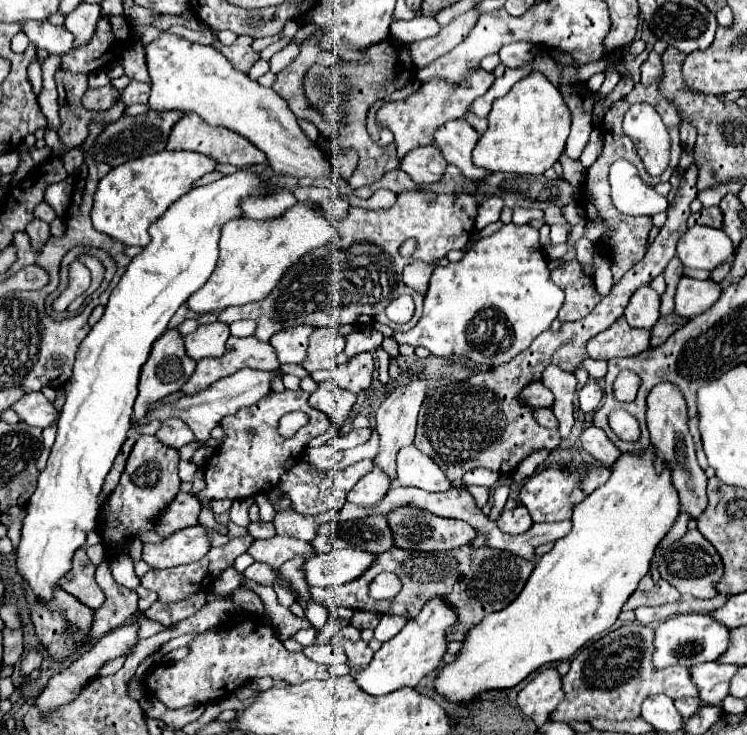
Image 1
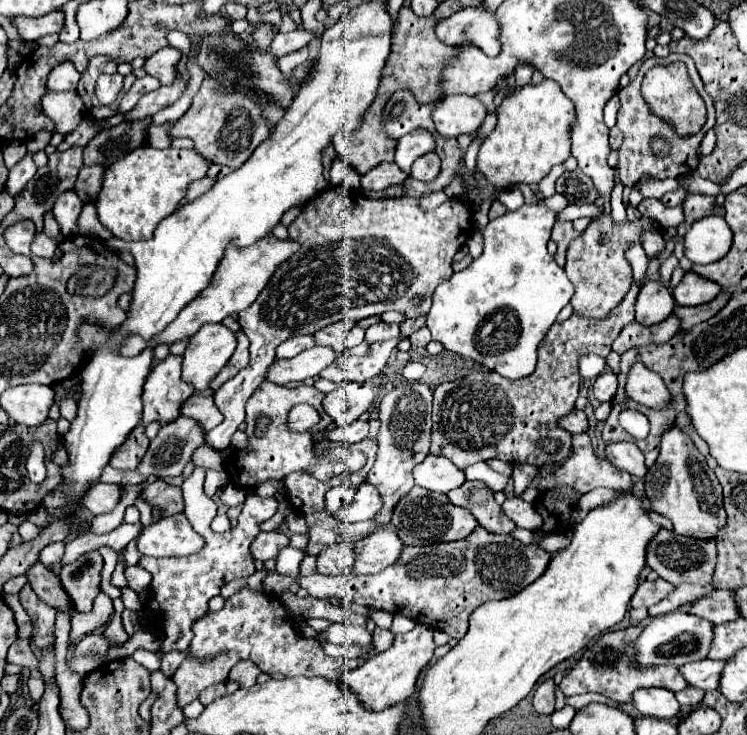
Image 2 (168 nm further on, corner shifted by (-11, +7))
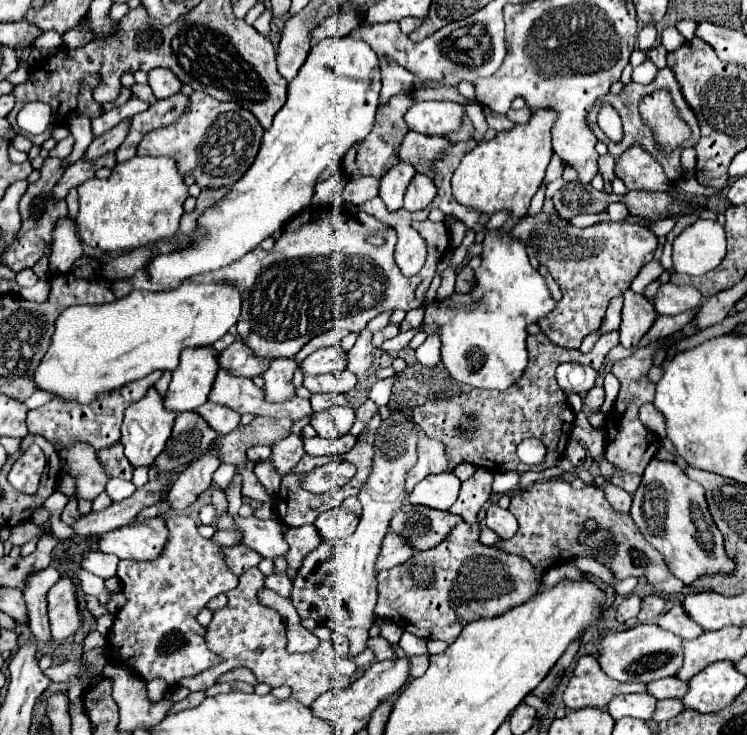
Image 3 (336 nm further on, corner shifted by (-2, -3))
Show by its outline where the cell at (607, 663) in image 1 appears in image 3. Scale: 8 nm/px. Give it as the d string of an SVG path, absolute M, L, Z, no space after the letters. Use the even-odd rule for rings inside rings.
M594 655L578 659L574 675L564 689L564 705L568 709L598 707L604 709L616 695L646 693L646 683L620 683L610 679Z

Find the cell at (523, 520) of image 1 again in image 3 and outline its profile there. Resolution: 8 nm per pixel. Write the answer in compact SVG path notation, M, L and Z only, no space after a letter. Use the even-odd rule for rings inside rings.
M496 503L488 507L486 513L486 521L484 521L492 531L496 531L502 539L510 539L514 537L514 533L518 531L518 523L514 519L514 515L508 509L498 507Z

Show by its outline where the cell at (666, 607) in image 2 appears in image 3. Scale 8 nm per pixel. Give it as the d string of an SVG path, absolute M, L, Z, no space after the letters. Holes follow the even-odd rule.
M648 595L642 599L642 611L638 613L640 623L652 623L664 613L664 599L660 595Z

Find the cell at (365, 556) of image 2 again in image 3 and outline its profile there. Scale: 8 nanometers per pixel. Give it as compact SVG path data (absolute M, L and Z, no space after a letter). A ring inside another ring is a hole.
M392 531L386 533L378 559L376 559L376 573L384 571L384 569L392 569L400 563L404 563L406 559L410 559L414 555L412 547L408 547L408 543L404 543L402 537L392 535Z

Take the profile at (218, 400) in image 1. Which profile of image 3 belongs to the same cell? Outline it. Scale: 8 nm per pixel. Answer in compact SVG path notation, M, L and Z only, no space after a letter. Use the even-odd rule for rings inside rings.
M336 345L318 349L300 363L300 369L304 375L342 371L346 369L346 351L342 351L342 347L336 347Z

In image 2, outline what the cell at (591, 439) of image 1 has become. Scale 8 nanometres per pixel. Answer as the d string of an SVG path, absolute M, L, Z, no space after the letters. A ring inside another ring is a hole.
M611 443L607 445L605 453L617 469L623 469L633 477L643 477L647 473L645 457L635 443Z

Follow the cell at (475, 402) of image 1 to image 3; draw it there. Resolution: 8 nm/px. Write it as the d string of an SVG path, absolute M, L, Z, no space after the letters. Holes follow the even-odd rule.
M610 331L600 337L594 349L584 355L578 349L566 349L552 343L544 333L528 337L528 355L530 363L526 367L526 375L522 375L520 383L510 391L488 391L488 389L472 389L468 393L454 395L450 399L432 399L422 407L412 411L414 421L422 427L422 431L444 445L444 453L448 459L448 469L454 471L462 463L470 463L492 473L506 471L544 471L556 467L558 459L564 455L564 447L570 439L574 411L568 405L564 391L556 383L556 367L564 361L579 362L599 371L604 364L606 353L618 345L620 331ZM526 437L536 437L548 447L548 457L542 465L524 465L516 457L516 445Z

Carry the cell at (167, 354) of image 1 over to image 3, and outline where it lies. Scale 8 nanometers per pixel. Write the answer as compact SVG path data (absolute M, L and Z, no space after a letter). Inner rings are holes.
M150 387L138 403L132 403L126 409L124 423L122 423L122 443L124 443L124 455L134 467L154 463L156 455L162 451L162 447L166 445L166 439L170 437L174 419L176 419L176 413L164 407L164 397L156 391L156 387Z

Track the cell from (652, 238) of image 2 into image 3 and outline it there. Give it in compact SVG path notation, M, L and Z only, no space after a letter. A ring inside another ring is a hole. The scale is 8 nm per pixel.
M648 261L646 263L646 267L642 267L640 269L640 275L636 277L636 281L630 285L630 289L632 291L636 291L636 293L644 293L646 291L646 287L652 283L652 281L656 281L660 275L662 275L662 265L658 263L658 261Z

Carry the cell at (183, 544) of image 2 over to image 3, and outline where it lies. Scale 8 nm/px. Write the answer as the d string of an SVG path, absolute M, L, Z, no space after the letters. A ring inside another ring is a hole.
M154 517L140 525L126 525L108 531L98 539L102 553L112 553L120 559L154 561L162 555L168 543L168 527L164 519Z

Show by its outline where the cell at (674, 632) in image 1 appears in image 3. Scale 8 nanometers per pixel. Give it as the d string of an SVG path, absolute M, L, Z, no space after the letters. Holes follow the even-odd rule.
M640 623L628 631L610 633L598 645L598 661L604 673L616 681L650 683L668 675L676 675L684 661L682 639L654 623Z

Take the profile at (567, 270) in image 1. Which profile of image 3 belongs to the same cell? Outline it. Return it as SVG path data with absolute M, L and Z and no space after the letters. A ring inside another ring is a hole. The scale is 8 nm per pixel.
M546 213L528 215L514 227L514 235L526 243L530 255L538 257L538 261L548 267L562 289L562 299L556 309L546 319L540 319L538 325L552 343L566 349L578 349L588 333L600 329L608 301L630 289L638 271L654 257L658 247L658 237L642 225L608 221L578 229L558 215L550 217Z

